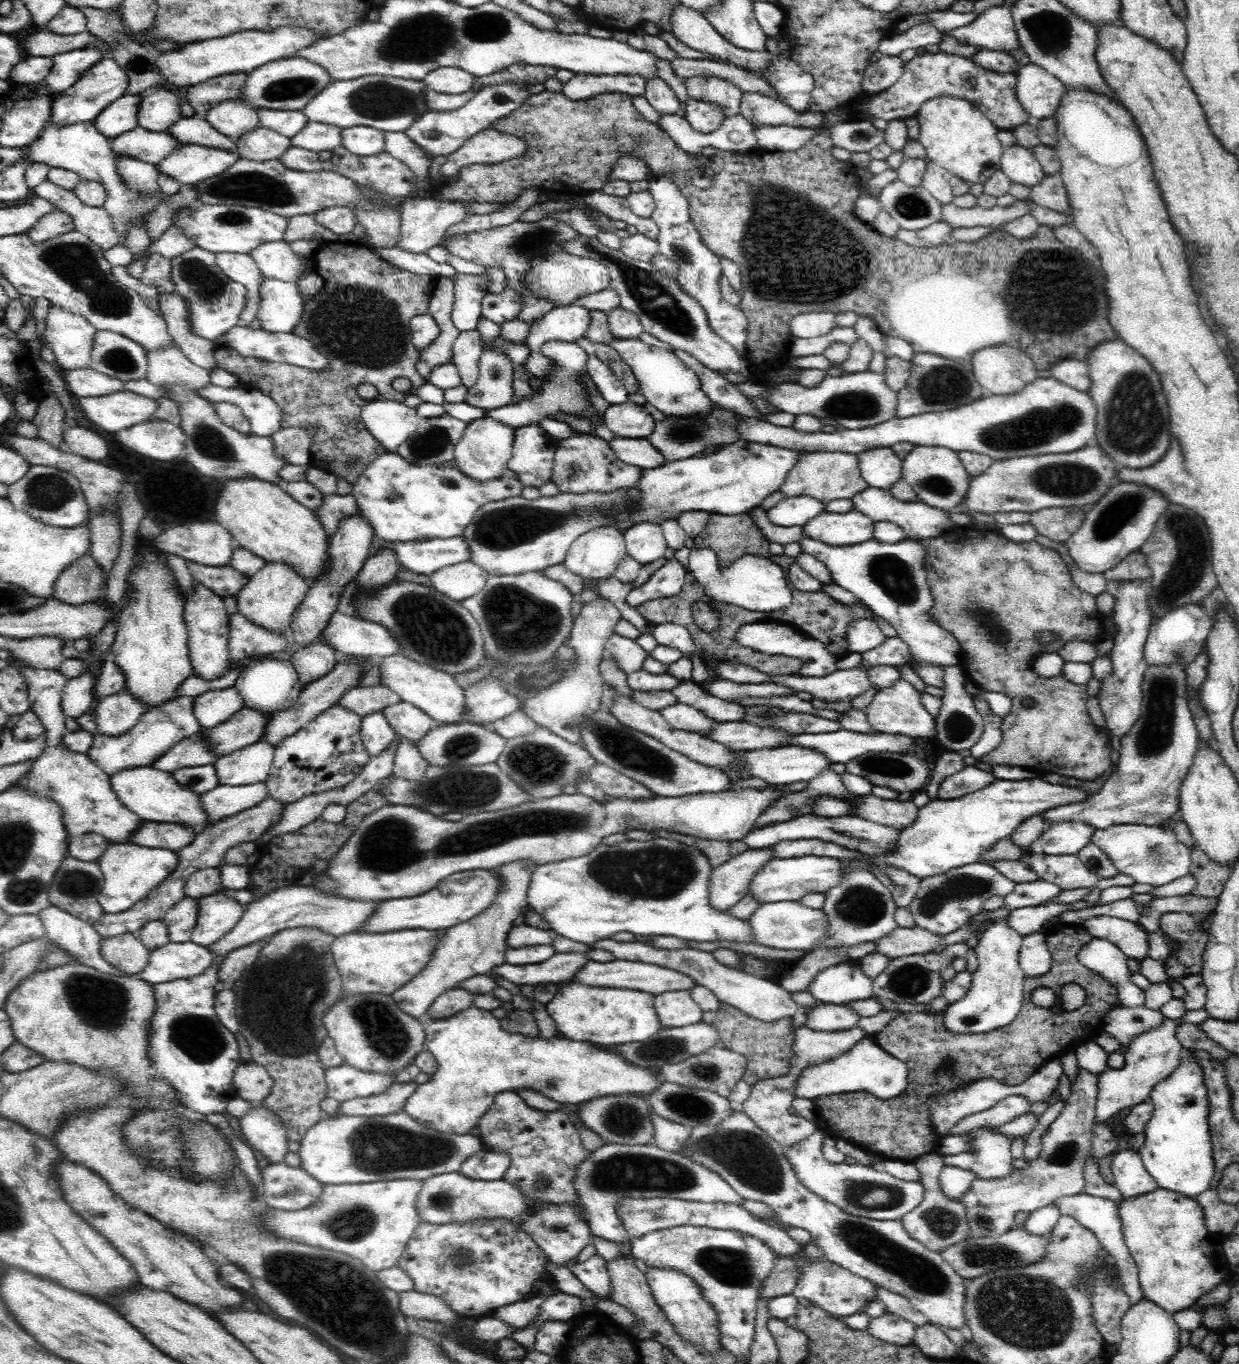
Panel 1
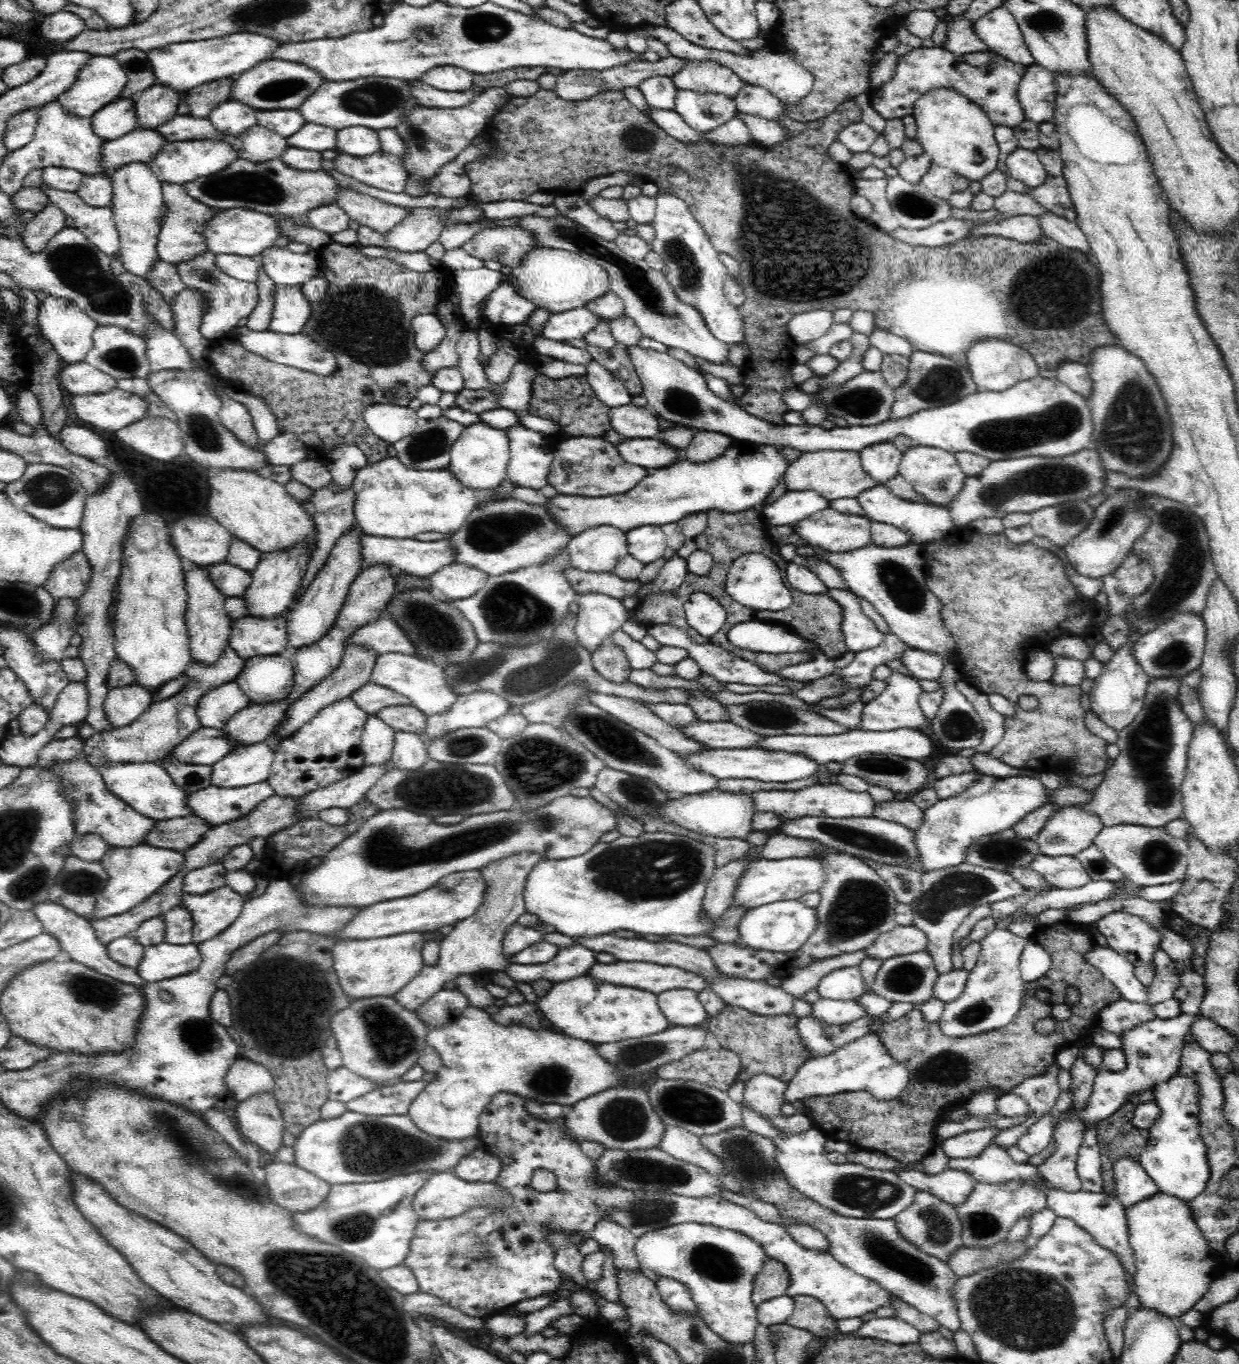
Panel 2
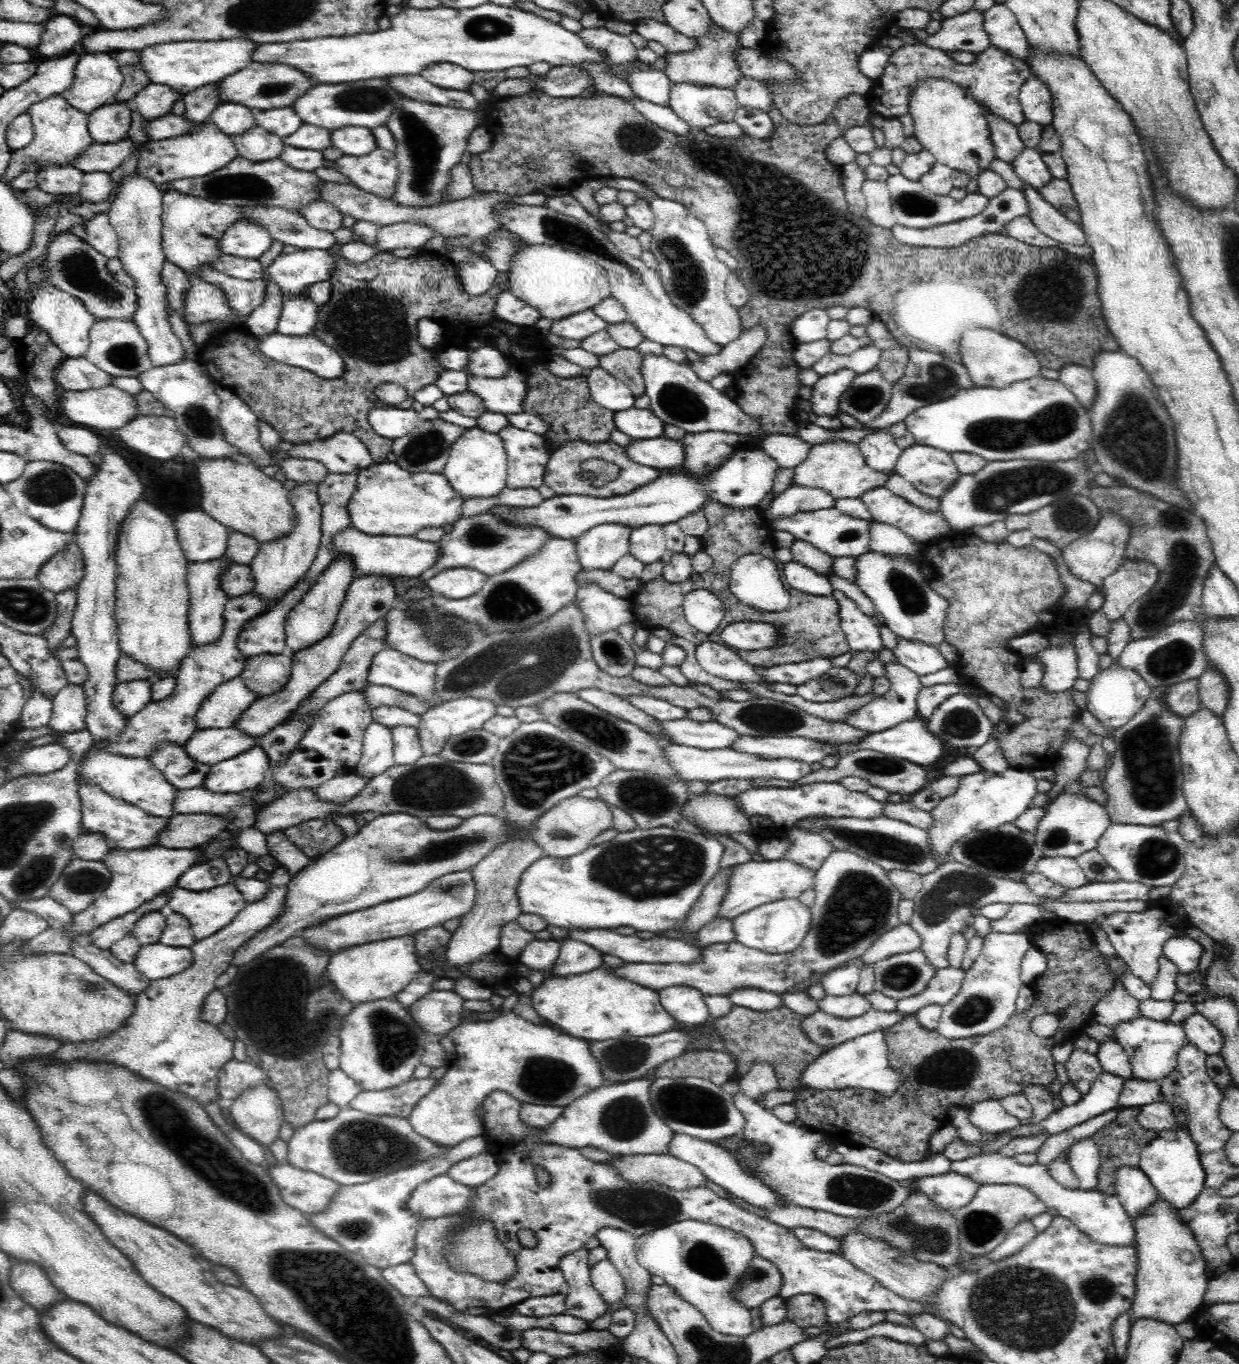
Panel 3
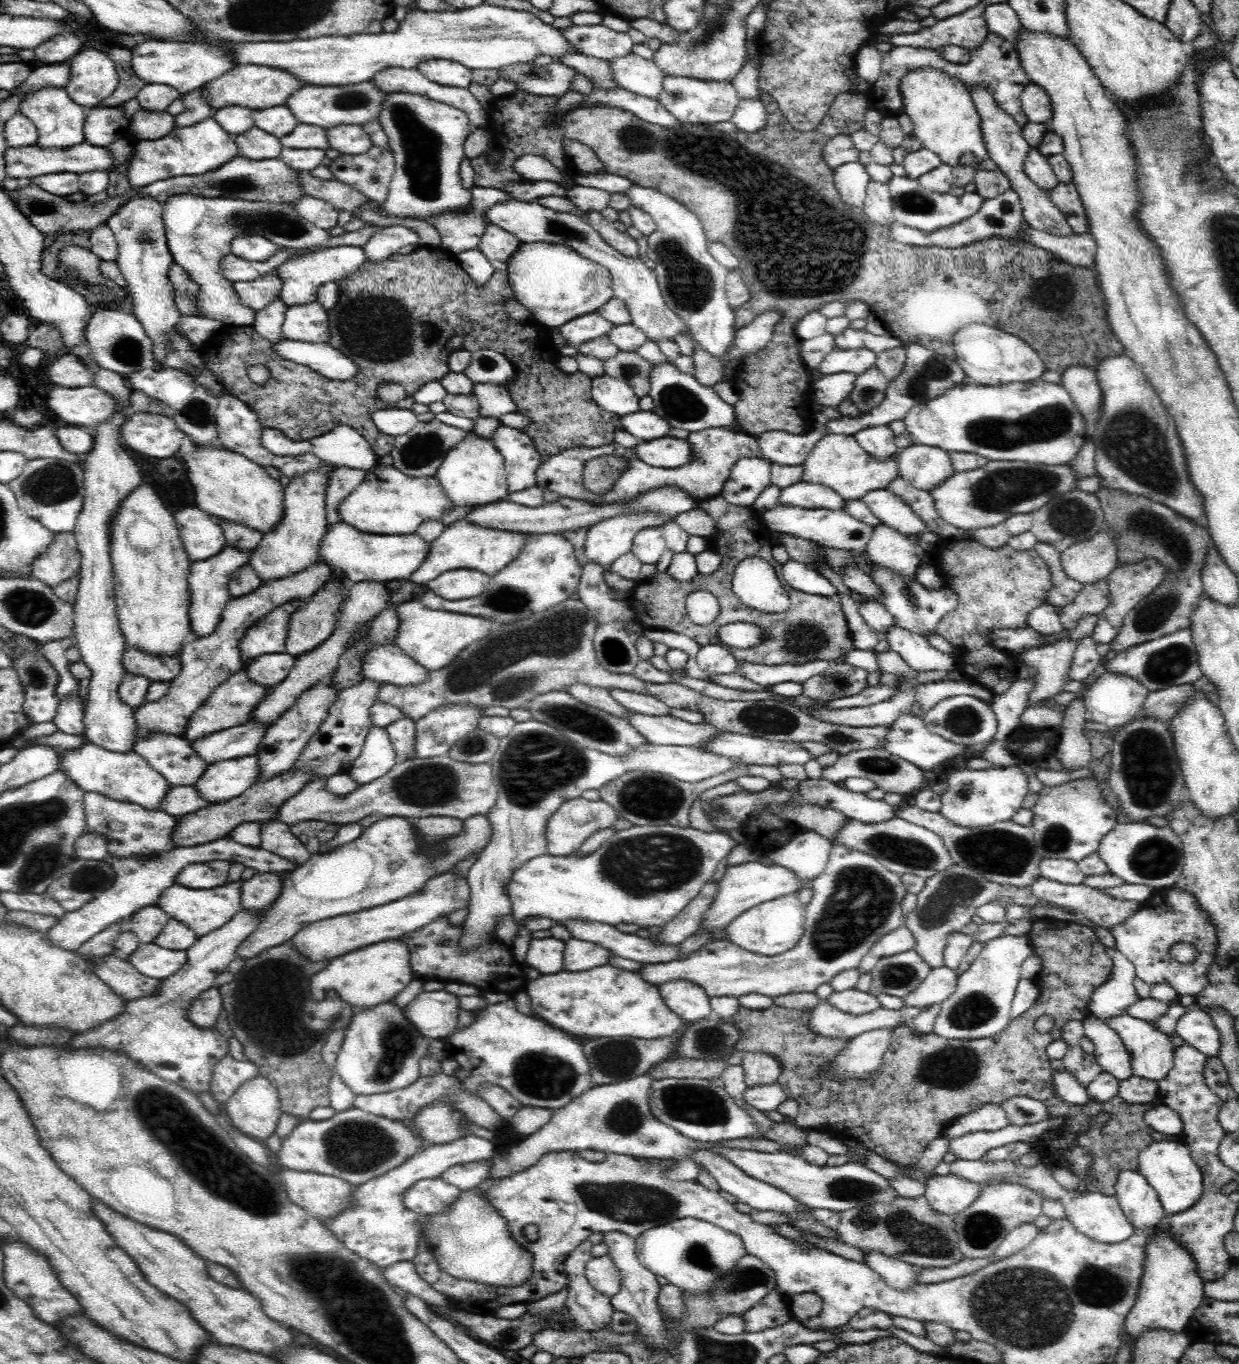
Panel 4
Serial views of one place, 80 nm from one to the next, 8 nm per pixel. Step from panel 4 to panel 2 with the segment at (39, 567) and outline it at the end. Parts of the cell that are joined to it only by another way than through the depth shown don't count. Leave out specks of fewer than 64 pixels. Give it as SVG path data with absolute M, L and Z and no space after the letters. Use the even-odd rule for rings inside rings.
M82 550L73 554L69 559L64 560L64 562L56 564L51 577L46 581L45 589L56 601L58 599L72 599L76 601L76 604L79 604L79 598L85 593L90 579L91 564Z

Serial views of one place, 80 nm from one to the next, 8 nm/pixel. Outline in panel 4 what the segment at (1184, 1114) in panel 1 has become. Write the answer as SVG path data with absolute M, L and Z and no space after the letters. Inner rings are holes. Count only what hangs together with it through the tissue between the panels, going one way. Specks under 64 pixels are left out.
M1156 1140L1139 1152L1140 1174L1146 1177L1150 1186L1157 1192L1166 1214L1176 1214L1188 1210L1203 1192L1203 1174L1192 1158L1190 1147L1182 1140Z

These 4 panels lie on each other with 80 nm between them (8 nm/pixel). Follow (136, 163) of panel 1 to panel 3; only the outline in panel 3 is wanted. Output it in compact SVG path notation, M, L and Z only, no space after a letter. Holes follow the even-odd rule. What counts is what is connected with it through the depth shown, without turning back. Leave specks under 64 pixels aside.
M137 170L124 176L117 182L114 187L114 198L110 203L109 219L114 227L115 233L119 240L119 258L122 262L124 270L134 279L135 293L138 299L138 308L135 312L134 322L140 331L141 336L147 342L148 357L151 360L153 368L162 368L164 366L172 366L180 364L186 360L186 351L184 345L172 332L168 325L168 301L166 301L166 287L160 283L160 270L162 264L166 262L164 259L164 251L162 251L162 214L163 214L163 192L157 187L158 184L145 176L141 176Z

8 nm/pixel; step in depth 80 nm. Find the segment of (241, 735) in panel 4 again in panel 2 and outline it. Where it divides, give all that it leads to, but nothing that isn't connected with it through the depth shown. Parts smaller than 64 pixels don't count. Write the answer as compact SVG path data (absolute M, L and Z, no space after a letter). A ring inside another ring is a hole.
M202 727L182 740L161 761L213 766L238 747L238 743L232 745L226 739L222 729Z

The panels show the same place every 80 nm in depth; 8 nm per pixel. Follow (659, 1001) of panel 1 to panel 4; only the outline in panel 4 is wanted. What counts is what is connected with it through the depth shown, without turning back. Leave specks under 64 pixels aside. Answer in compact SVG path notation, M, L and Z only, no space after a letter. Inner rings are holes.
M688 980L668 981L659 986L666 1007L683 1020L685 1025L713 1016L706 991Z

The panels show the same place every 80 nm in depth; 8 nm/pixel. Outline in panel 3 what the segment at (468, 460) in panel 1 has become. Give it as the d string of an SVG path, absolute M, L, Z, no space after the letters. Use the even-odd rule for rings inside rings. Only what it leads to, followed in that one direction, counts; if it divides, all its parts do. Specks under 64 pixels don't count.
M478 426L464 429L448 451L449 457L443 472L458 495L465 498L484 498L500 493L505 488L508 457L504 441L498 433L486 432Z

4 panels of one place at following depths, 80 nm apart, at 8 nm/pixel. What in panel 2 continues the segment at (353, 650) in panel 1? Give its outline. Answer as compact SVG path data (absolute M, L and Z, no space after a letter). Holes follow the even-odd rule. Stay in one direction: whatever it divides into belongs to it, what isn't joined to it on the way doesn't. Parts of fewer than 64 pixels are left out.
M380 616L376 621L352 630L344 645L346 647L354 645L356 649L368 649L377 655L386 653L414 655L414 645L404 635L404 631L388 616Z

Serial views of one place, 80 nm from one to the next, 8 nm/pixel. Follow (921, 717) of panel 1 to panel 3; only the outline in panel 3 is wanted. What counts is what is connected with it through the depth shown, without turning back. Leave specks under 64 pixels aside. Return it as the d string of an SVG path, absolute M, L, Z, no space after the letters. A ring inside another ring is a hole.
M899 662L885 665L885 677L890 682L889 690L879 697L873 697L868 704L854 711L848 718L847 723L861 731L869 733L882 732L896 726L900 721L920 718L917 711L916 698L922 688L919 676Z

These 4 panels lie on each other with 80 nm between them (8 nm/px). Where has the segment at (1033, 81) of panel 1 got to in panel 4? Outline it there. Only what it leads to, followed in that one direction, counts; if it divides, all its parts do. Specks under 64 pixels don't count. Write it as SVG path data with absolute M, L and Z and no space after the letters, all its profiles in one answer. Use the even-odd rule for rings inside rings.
M1030 82L1020 94L1025 115L1030 122L1049 125L1053 117L1052 105L1048 93L1037 84Z

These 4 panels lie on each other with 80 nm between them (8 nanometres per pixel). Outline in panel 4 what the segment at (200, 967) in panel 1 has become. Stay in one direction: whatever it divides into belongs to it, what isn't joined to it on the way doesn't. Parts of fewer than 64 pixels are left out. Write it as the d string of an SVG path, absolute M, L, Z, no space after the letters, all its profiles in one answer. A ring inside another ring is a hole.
M155 942L142 944L130 958L130 964L144 976L164 980L178 972L186 964L188 954L158 946Z

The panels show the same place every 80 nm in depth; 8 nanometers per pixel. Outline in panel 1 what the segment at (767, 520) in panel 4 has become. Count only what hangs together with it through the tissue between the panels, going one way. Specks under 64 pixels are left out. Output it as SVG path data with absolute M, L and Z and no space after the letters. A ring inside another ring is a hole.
M857 510L844 514L822 511L803 526L805 536L832 546L852 546L874 539L875 520Z

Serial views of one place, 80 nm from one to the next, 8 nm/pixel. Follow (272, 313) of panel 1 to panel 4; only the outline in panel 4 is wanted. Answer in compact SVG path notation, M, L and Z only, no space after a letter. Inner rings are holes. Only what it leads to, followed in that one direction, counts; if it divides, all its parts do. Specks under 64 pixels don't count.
M318 301L286 306L281 326L283 338L302 342L327 342L331 334L324 310Z

